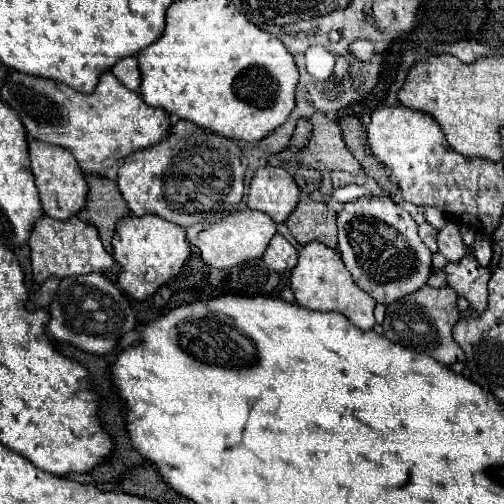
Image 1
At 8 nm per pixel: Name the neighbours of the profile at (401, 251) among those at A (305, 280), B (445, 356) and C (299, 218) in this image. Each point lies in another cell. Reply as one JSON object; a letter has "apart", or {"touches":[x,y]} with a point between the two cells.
{"A":{"touches":[353,278]},"B":{"touches":[406,295]},"C":{"touches":[337,231]}}

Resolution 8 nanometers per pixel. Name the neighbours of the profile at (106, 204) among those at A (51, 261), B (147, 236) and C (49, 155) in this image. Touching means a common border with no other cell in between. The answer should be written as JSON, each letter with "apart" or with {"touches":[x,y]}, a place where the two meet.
{"A":{"touches":[97,233]},"B":{"touches":[114,233]},"C":{"touches":[87,194]}}

